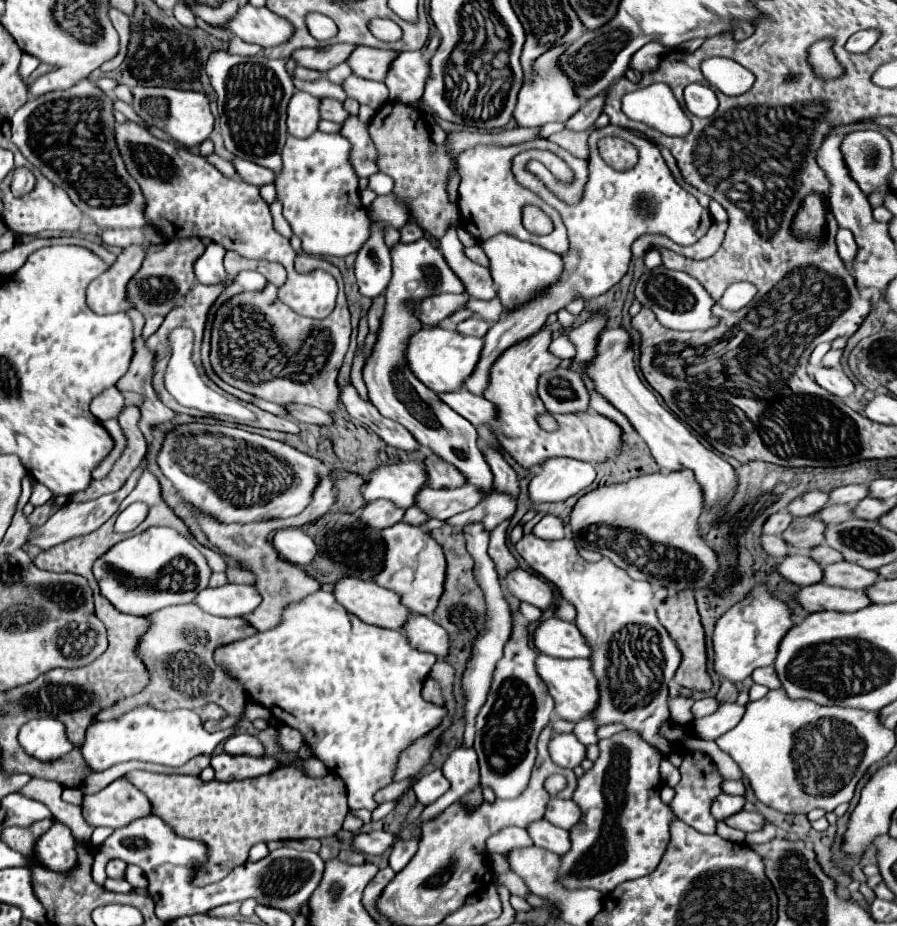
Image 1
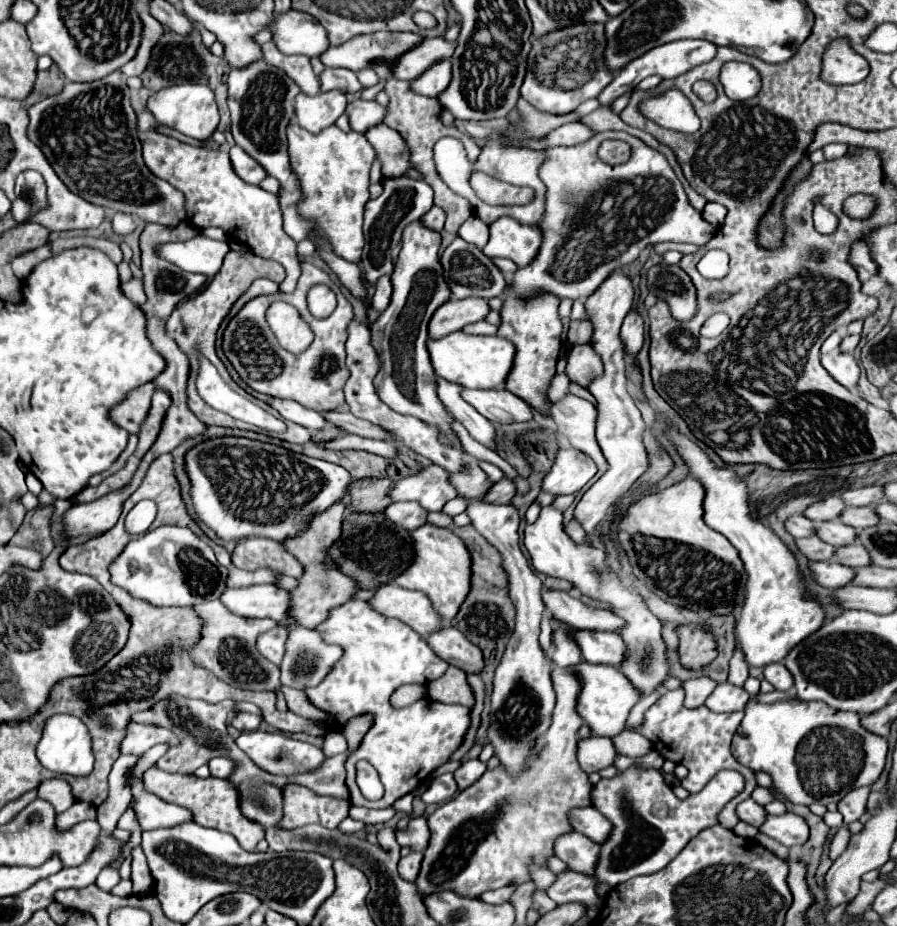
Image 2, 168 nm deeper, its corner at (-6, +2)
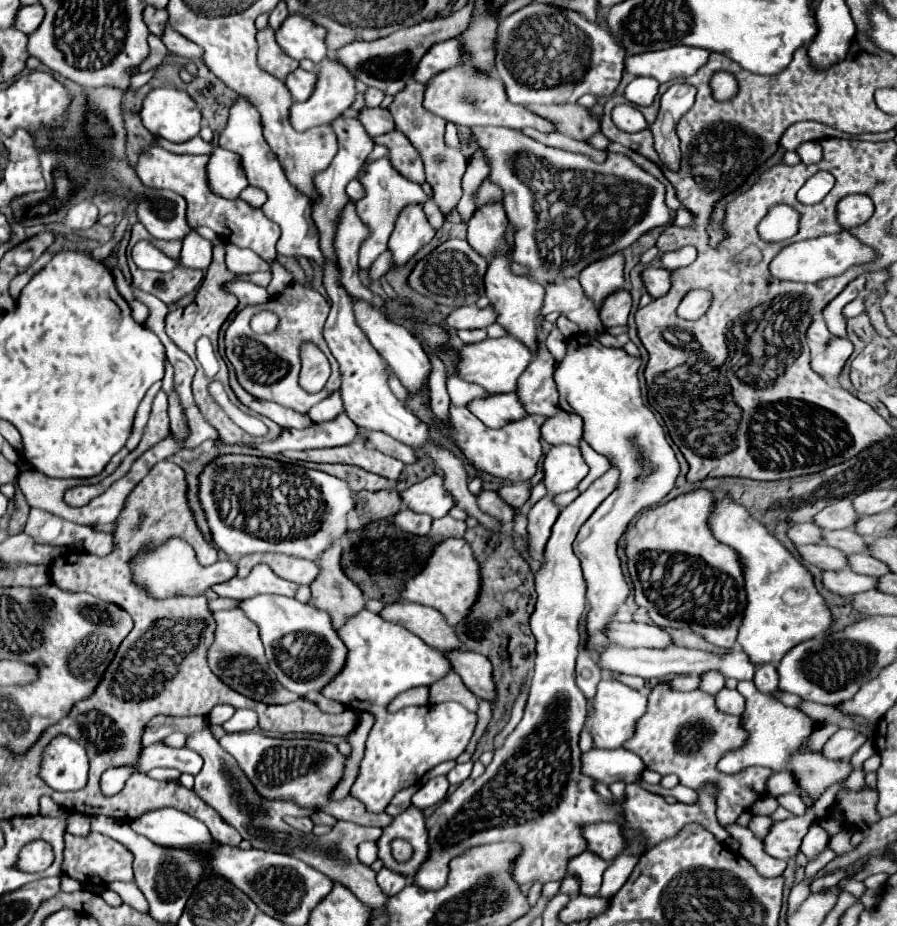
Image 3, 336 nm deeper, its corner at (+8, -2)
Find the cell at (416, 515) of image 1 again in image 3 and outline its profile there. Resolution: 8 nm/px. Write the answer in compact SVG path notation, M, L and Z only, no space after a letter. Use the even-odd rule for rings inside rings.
M444 516L444 518L432 522L430 534L438 536L438 538L462 538L464 532L466 532L466 528L468 528L466 522L454 520L452 516Z

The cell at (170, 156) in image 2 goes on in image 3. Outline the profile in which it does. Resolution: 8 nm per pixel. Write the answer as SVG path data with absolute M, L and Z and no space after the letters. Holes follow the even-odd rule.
M150 146L144 150L144 154L138 160L136 174L142 180L144 186L156 188L156 190L172 190L180 194L188 202L188 222L190 226L208 226L212 228L220 240L234 244L238 248L250 248L254 250L260 258L270 262L272 266L272 282L268 286L268 294L276 296L280 294L290 282L292 274L278 264L276 260L276 242L280 238L280 228L268 220L262 210L248 206L244 200L226 200L208 190L206 182L206 162L208 156L194 156L194 154L172 154L160 146Z

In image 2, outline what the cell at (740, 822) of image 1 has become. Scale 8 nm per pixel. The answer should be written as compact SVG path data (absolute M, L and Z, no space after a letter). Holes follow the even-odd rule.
M790 812L780 814L780 816L768 814L764 824L760 826L760 832L788 848L796 844L804 844L808 840L808 826L804 818Z

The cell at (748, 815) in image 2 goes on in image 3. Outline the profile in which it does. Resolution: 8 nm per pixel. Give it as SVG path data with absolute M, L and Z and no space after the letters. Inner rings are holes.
M754 816L748 828L750 828L750 830L752 830L760 840L764 840L766 834L770 832L772 824L774 824L774 822L772 822L772 818L768 818L768 816Z

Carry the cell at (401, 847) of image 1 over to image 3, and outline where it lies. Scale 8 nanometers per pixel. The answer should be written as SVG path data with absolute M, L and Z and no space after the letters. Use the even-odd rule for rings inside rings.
M382 868L382 870L378 872L376 882L378 882L380 890L382 890L386 896L398 894L398 892L408 884L408 880L406 880L404 876L400 876L400 874L396 874L396 872L388 870L388 868Z

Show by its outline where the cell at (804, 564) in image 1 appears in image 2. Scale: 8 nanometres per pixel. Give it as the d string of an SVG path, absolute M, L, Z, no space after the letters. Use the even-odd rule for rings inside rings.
M812 562L810 564L810 570L812 570L812 576L814 580L824 586L824 588L830 588L830 590L836 590L840 586L846 586L852 582L854 578L854 570L848 568L848 566L842 566L838 562Z

